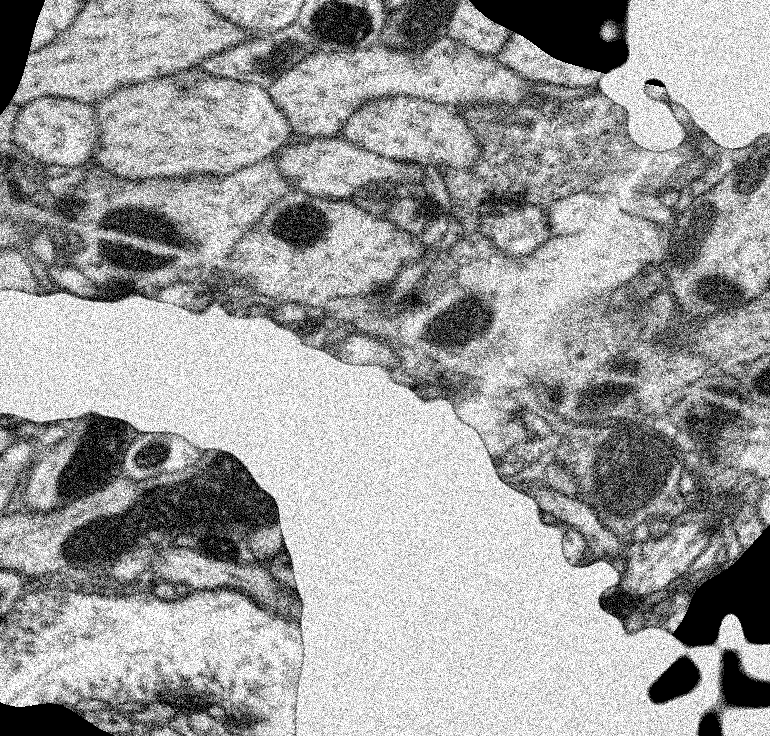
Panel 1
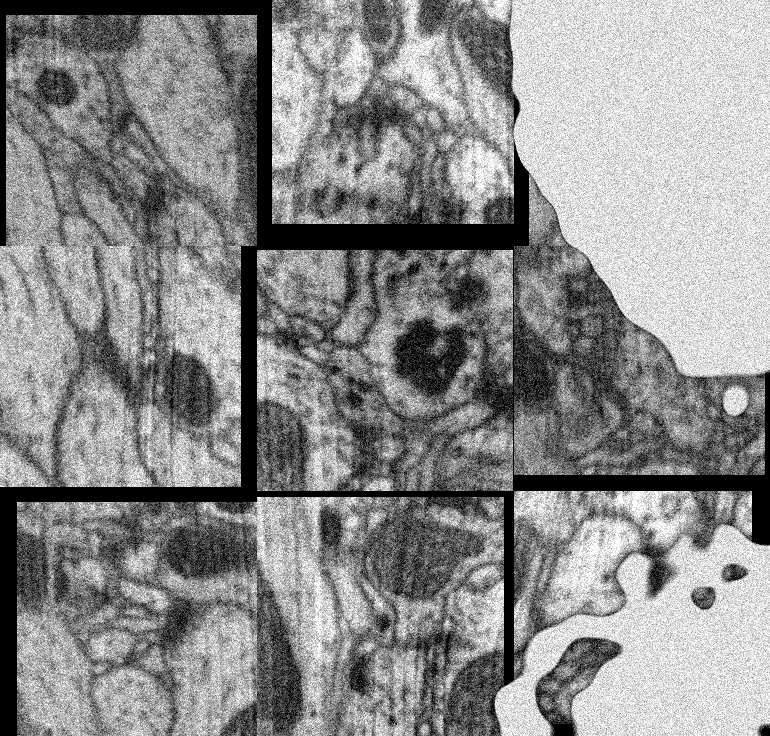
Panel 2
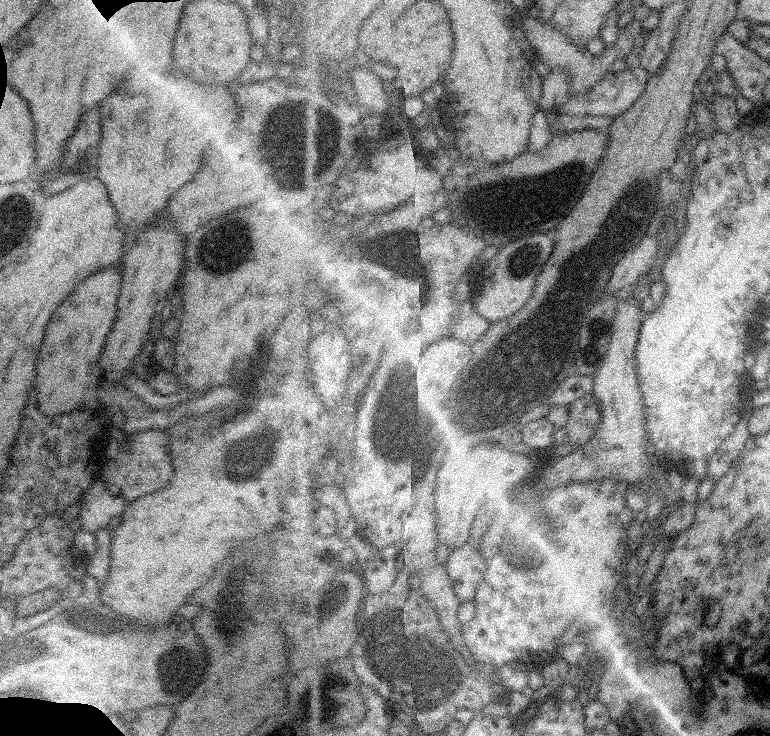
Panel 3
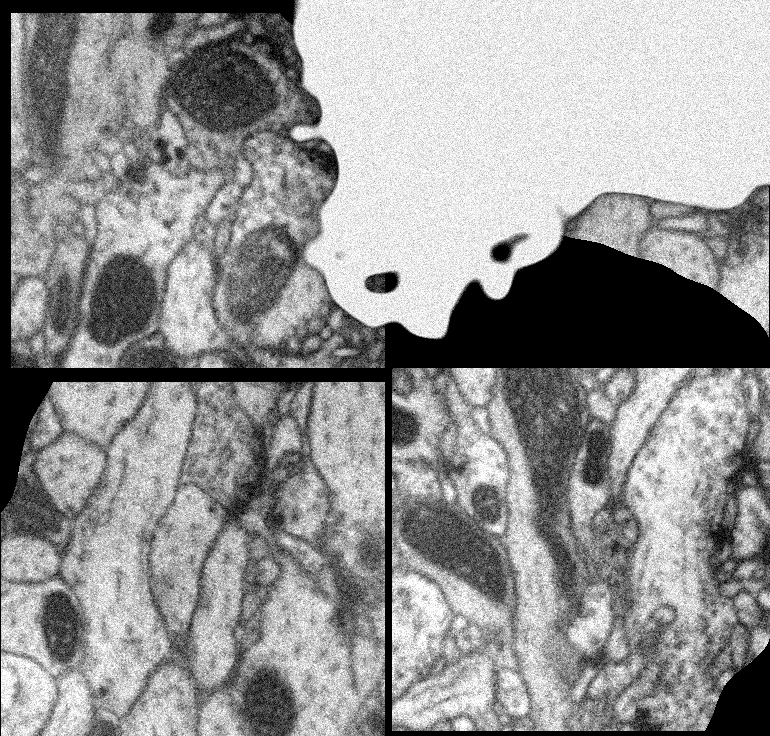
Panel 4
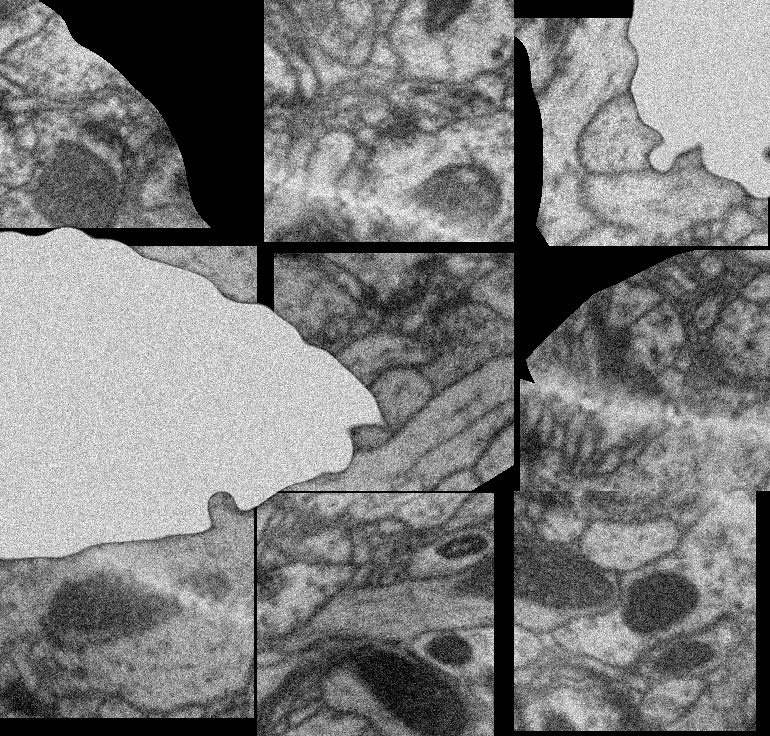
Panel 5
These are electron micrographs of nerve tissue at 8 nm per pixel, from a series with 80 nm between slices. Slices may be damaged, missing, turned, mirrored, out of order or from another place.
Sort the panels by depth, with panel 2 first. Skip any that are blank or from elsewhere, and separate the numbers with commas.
2, 5, 4, 3, 1

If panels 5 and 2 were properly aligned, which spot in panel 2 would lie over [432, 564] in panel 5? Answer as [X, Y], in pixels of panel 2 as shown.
[582, 430]

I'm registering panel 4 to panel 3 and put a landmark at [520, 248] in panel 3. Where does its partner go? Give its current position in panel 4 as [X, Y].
[482, 518]

